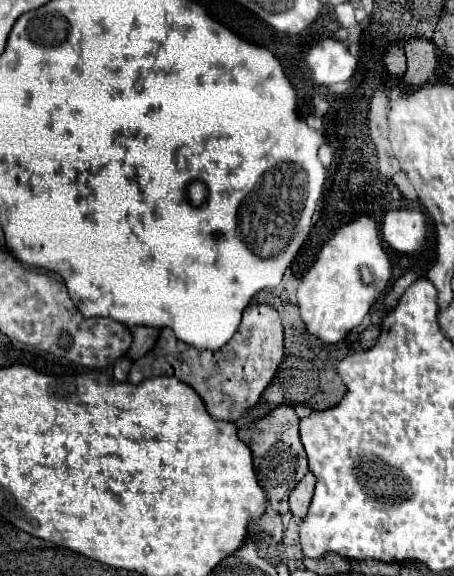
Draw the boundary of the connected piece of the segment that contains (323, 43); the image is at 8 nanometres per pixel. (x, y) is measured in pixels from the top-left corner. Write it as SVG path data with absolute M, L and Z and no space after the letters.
M323 38L309 50L307 66L313 72L315 84L339 84L353 76L357 60L341 40Z

